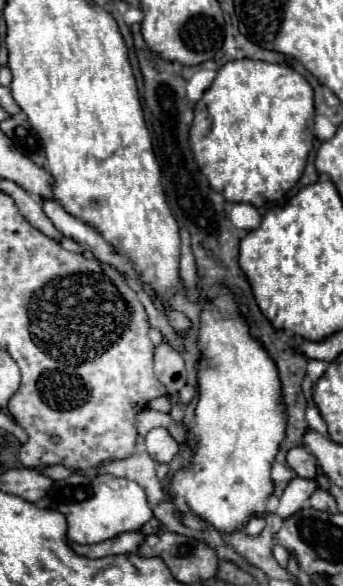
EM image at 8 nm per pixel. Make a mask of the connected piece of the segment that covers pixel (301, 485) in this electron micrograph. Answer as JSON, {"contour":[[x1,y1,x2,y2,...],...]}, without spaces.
{"contour":[[296,475,296,477,286,485,286,489,284,489,282,497,280,497,280,505,278,505,278,509,276,509,276,515,280,515,282,519,286,519,286,517,294,515,296,511,300,511,300,509,306,505,308,497,322,485,320,479,326,479,326,477,318,475,318,477,314,477,314,479,304,479,304,477,298,477,298,475]]}

